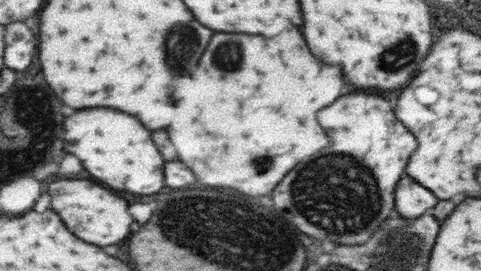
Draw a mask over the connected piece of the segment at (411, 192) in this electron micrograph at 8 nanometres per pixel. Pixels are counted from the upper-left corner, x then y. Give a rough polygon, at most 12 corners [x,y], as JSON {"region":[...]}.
{"region":[[411,178],[399,182],[395,208],[415,220],[435,206],[435,196]]}

